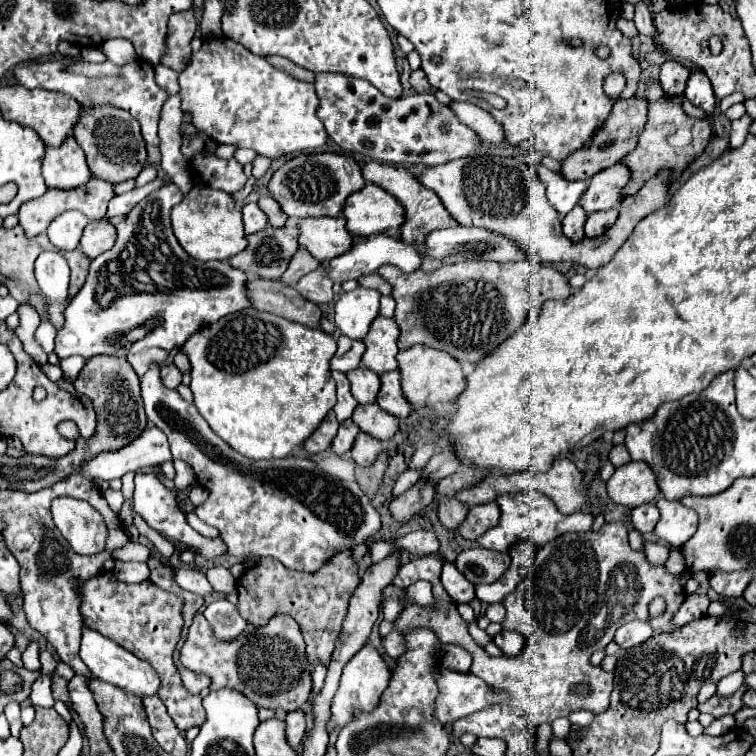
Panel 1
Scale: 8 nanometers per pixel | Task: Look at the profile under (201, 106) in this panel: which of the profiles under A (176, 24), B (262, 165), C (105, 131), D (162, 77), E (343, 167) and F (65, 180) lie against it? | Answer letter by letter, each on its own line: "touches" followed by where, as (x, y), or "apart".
A: touches (187, 64)
B: touches (264, 156)
C: apart
D: touches (179, 83)
E: touches (308, 151)
F: apart

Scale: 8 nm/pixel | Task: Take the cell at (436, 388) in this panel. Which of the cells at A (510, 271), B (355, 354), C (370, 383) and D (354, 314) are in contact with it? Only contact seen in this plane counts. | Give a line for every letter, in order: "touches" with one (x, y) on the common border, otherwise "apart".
A: touches (435, 349)
B: apart
C: apart
D: apart

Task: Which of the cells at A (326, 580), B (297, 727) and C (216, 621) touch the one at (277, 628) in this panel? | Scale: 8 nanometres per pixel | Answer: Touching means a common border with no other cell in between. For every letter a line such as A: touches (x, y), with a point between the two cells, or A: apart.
A: touches (299, 627)
B: touches (293, 710)
C: touches (233, 638)

